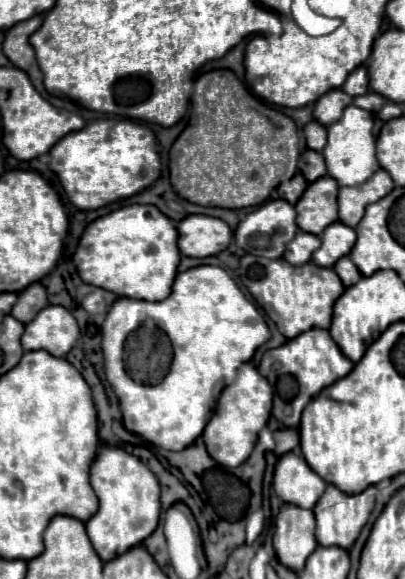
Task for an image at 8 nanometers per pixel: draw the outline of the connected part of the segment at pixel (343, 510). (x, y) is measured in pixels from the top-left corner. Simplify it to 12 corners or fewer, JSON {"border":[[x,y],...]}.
{"border":[[328,485],[314,505],[318,543],[350,549],[376,487],[346,495]]}

